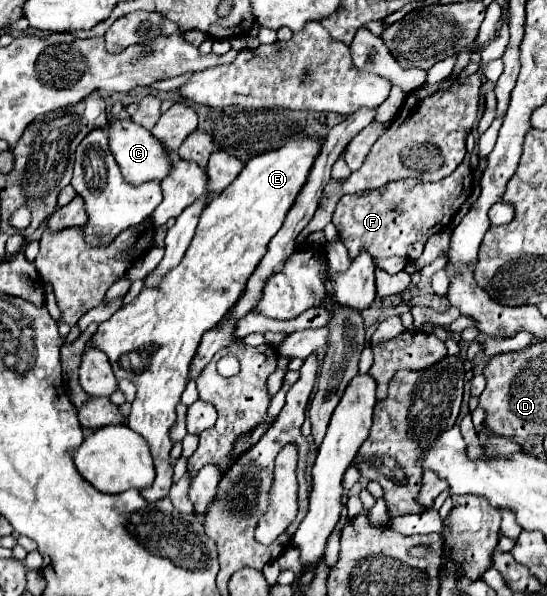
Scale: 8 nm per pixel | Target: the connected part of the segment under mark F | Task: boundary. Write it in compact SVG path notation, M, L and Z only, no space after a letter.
M463 162L457 166L457 170L451 176L447 176L439 182L421 182L417 178L405 178L405 180L389 182L377 190L369 190L369 192L361 192L361 194L345 194L337 202L331 222L339 230L341 242L347 246L351 258L355 258L361 248L367 248L375 260L391 258L391 256L403 256L407 260L417 260L425 242L433 234L437 234L449 226L455 212L461 208L461 204L469 198L471 192L473 192L473 170L469 164Z

